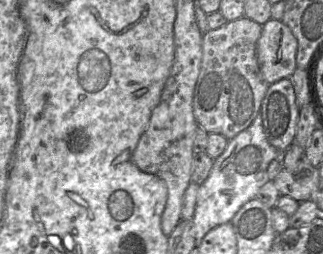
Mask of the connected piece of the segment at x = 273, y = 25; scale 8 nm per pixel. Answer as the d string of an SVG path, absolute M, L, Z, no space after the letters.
M271 18L262 25L256 53L260 71L268 84L290 78L297 69L297 39L282 20Z

